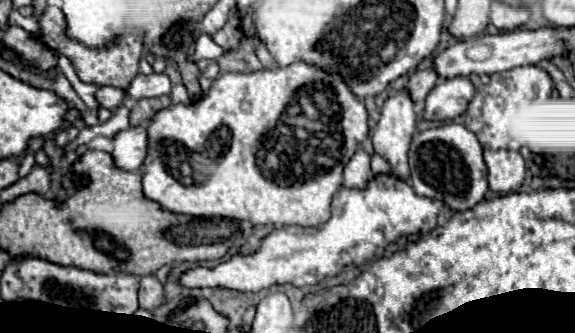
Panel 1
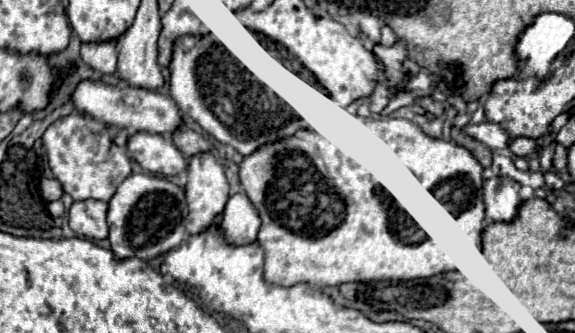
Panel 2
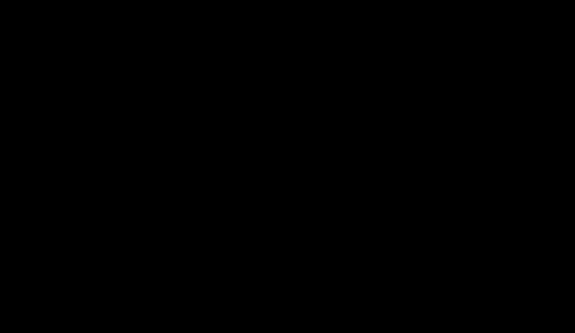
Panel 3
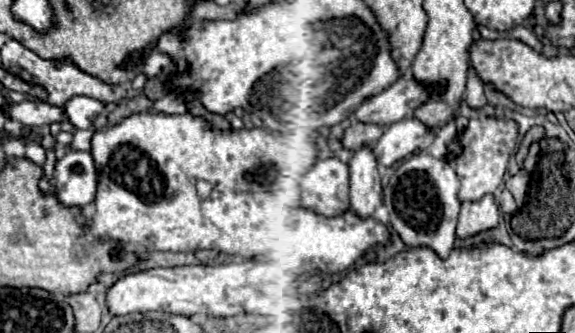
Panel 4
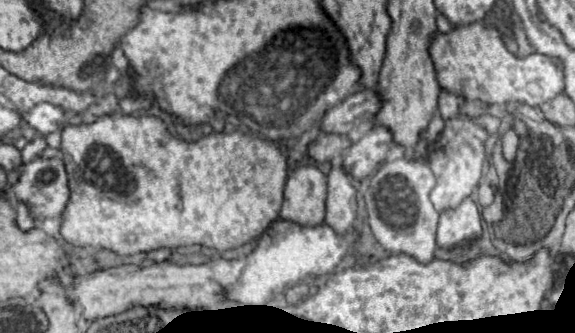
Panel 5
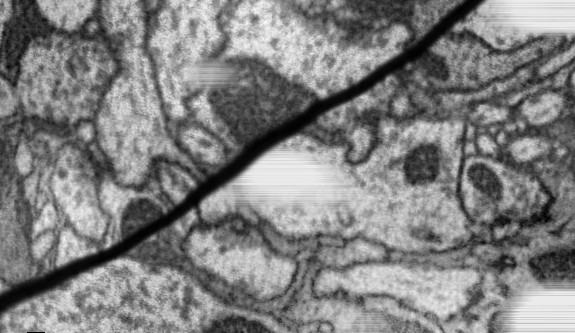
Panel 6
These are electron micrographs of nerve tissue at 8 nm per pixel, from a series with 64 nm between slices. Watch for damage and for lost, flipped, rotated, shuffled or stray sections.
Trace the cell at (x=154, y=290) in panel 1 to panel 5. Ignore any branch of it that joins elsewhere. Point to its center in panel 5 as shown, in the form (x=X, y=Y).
(x=63, y=318)

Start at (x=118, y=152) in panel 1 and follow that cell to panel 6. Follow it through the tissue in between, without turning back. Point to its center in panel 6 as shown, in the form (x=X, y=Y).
(x=493, y=191)

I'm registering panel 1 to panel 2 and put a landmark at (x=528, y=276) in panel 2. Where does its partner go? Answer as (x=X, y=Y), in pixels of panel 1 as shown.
(x=84, y=224)

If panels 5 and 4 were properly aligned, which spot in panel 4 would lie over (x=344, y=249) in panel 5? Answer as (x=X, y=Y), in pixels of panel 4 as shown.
(x=363, y=244)

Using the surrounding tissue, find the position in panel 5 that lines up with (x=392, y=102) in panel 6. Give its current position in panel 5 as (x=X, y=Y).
(x=128, y=107)

